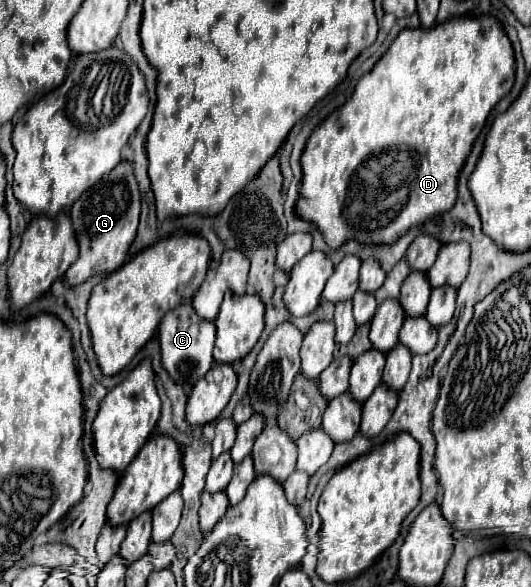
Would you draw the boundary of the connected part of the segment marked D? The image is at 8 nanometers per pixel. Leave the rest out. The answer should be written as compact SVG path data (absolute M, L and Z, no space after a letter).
M455 16L449 18L443 24L437 24L429 30L415 28L415 30L401 30L395 42L389 46L389 50L381 56L381 60L373 66L371 72L367 72L355 86L353 96L327 120L323 120L309 136L307 146L301 156L301 168L303 168L303 182L301 182L301 198L297 202L299 216L303 220L313 222L321 234L325 236L325 242L335 250L347 240L357 240L363 244L391 244L399 236L403 236L411 226L423 224L431 218L435 218L441 212L447 212L453 208L457 200L457 176L463 168L475 138L485 126L487 116L497 106L497 102L513 88L515 82L515 58L511 42L505 34L505 28L501 22L493 16Z

